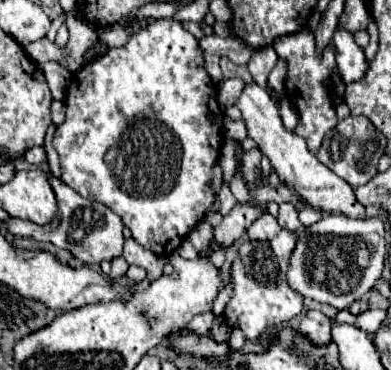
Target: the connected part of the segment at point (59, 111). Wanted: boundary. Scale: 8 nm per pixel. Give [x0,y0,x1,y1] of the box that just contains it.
[51,100,66,126]

